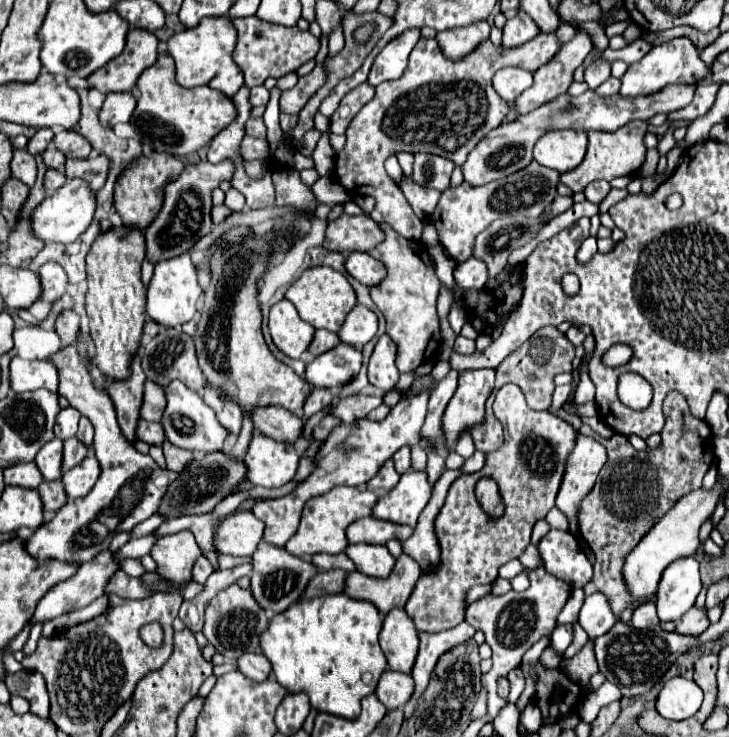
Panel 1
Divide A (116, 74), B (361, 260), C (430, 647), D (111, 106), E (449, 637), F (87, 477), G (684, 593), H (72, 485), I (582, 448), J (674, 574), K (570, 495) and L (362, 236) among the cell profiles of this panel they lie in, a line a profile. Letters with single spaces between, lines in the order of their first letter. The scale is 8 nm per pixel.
A
B
C E
D
F H
G J
I K
L

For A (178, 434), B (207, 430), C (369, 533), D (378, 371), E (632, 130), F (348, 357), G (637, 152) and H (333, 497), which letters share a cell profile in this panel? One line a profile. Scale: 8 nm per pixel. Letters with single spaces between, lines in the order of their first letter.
A B
C
D
E G
F
H

